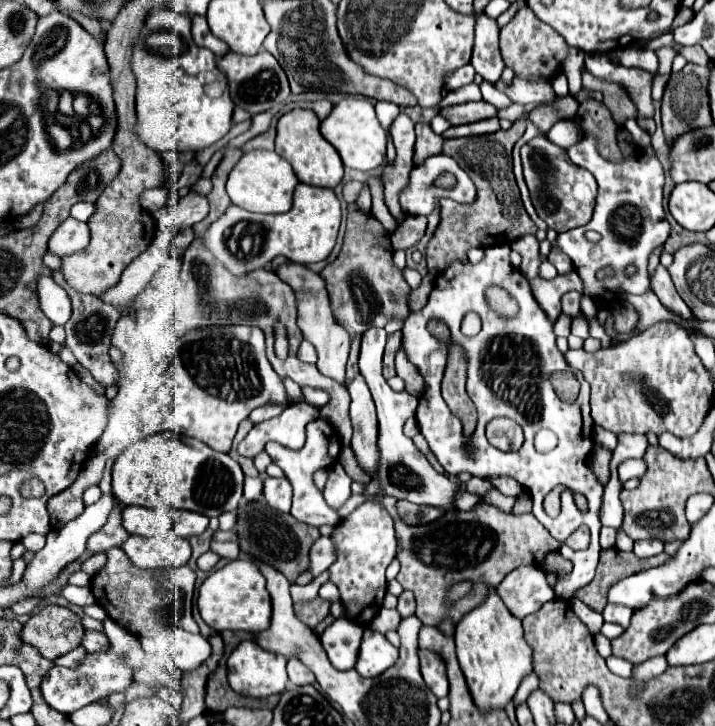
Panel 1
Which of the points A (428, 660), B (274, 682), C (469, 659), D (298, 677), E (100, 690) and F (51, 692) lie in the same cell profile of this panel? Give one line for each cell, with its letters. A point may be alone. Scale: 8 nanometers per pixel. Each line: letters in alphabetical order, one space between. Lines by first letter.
A
B
C
D
E F

